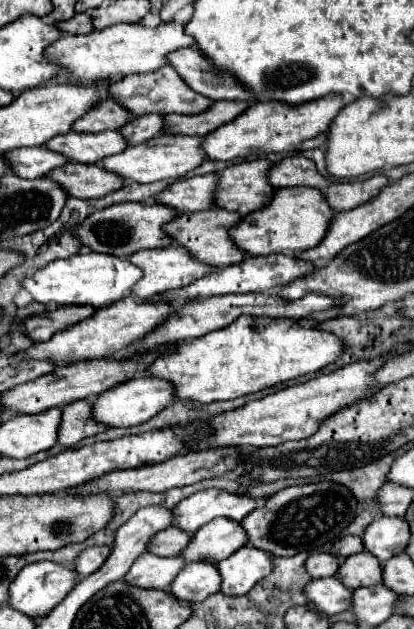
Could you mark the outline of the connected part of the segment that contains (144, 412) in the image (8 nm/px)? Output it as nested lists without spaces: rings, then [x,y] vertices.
[[[139,376],[125,380],[117,384],[115,388],[105,390],[93,400],[93,420],[107,426],[107,428],[129,428],[129,426],[139,426],[153,418],[157,412],[161,412],[165,406],[173,402],[173,388],[167,380],[151,378],[151,376]]]

